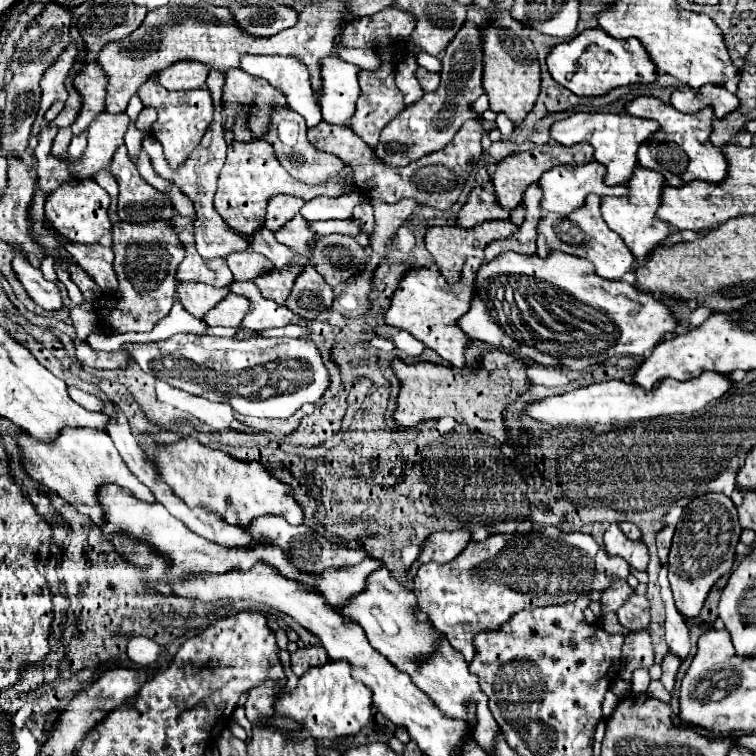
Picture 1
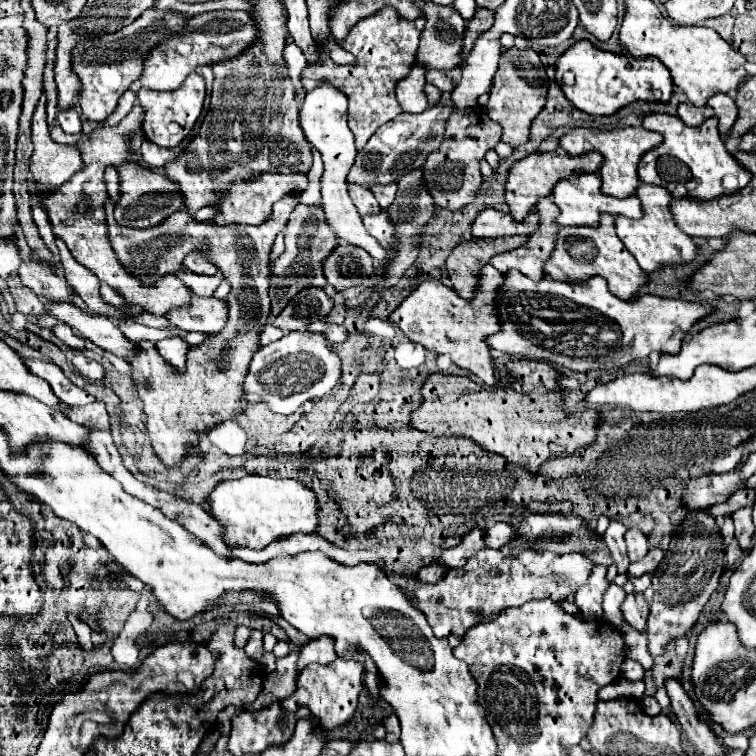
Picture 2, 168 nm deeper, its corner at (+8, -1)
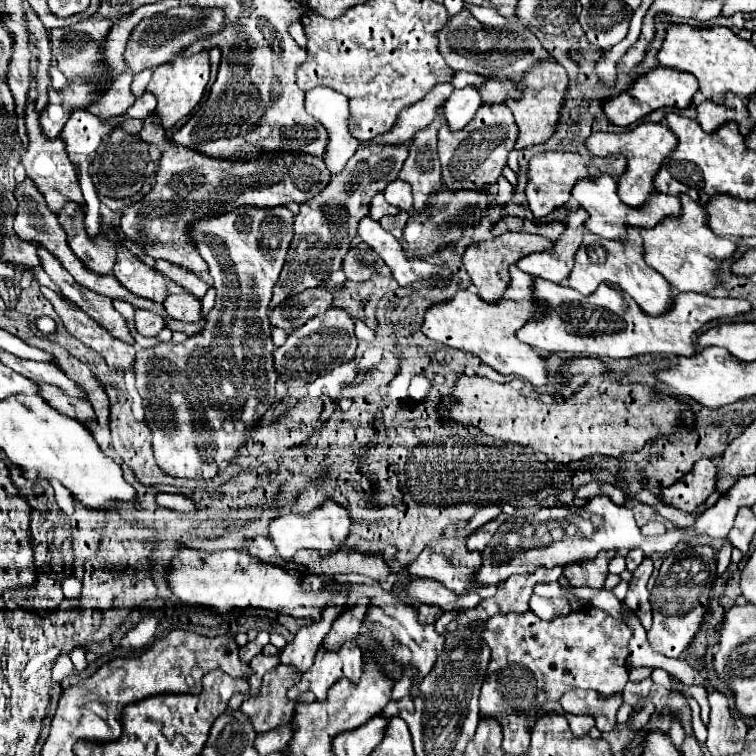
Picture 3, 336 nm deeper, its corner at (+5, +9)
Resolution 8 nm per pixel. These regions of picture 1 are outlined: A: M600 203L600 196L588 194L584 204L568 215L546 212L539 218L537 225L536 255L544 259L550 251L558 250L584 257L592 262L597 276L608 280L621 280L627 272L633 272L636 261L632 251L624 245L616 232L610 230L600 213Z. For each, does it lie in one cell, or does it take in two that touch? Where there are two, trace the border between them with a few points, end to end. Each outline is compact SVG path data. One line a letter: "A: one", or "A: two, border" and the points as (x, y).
A: one

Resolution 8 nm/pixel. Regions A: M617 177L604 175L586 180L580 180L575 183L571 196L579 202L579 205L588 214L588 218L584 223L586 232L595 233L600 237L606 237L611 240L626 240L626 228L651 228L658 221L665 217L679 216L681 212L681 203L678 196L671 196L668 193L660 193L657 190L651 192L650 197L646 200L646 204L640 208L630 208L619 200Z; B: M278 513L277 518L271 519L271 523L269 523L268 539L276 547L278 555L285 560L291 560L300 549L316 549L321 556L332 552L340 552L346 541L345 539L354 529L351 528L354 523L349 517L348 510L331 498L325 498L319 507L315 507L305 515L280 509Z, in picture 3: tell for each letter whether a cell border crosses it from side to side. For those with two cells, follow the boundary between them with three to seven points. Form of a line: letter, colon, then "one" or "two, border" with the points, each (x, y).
A: one
B: one

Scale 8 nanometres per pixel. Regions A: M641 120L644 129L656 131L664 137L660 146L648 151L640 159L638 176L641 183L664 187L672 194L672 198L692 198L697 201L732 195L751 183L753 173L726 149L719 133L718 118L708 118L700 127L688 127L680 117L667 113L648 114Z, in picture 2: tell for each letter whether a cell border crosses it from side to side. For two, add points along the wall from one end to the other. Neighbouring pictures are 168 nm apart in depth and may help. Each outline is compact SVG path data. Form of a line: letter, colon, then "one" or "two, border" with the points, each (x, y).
A: one

